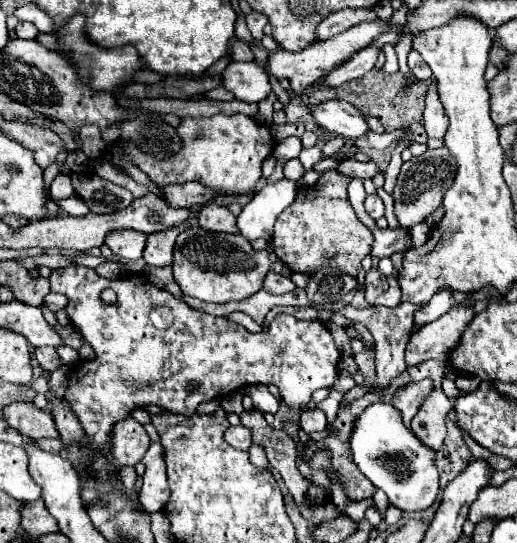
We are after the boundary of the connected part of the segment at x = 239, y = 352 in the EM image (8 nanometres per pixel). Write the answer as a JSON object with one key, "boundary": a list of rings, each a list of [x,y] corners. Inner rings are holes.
{"boundary":[[[70,264],[66,268],[52,270],[50,290],[56,294],[64,294],[68,298],[68,304],[64,310],[66,310],[72,326],[84,336],[84,340],[96,352],[94,360],[78,362],[72,366],[68,390],[64,394],[64,398],[68,398],[68,404],[72,406],[72,412],[80,420],[80,426],[86,434],[84,442],[72,442],[72,446],[64,446],[60,452],[76,468],[84,508],[92,506],[104,494],[112,492],[112,488],[116,484],[116,480],[112,480],[112,478],[98,478],[90,466],[92,466],[92,458],[96,458],[96,456],[102,456],[108,460],[108,464],[112,464],[112,426],[116,422],[128,418],[132,410],[156,404],[156,406],[166,408],[168,412],[192,416],[200,402],[206,402],[212,398],[222,398],[226,394],[232,394],[232,392],[236,392],[244,386],[252,386],[252,384],[278,386],[282,400],[290,408],[302,410],[302,406],[310,402],[310,396],[314,390],[332,388],[334,380],[338,378],[340,352],[334,346],[334,340],[332,340],[332,334],[328,332],[328,328],[318,320],[306,322],[306,320],[296,320],[294,316],[288,316],[288,314],[278,314],[266,332],[252,334],[236,322],[192,310],[184,300],[174,298],[170,292],[154,286],[144,274],[108,280],[108,278],[98,276],[96,270],[78,266],[78,264]],[[106,288],[112,288],[116,292],[116,296],[118,296],[116,304],[106,304],[100,298],[100,294]]]}

